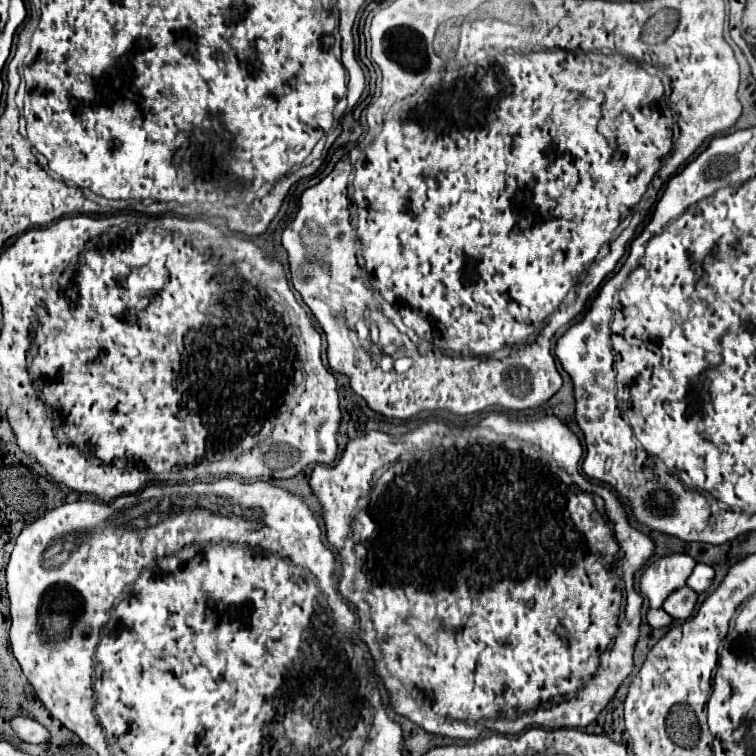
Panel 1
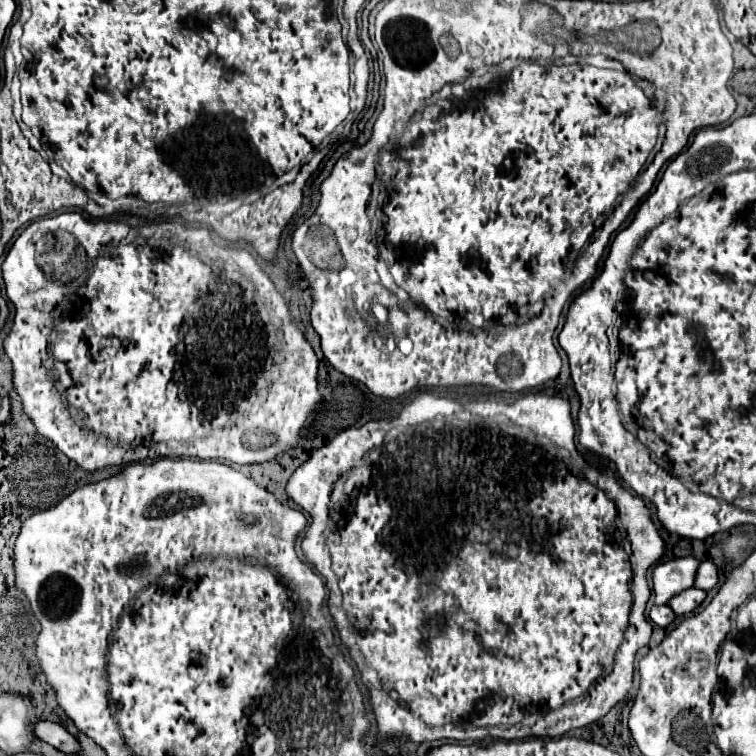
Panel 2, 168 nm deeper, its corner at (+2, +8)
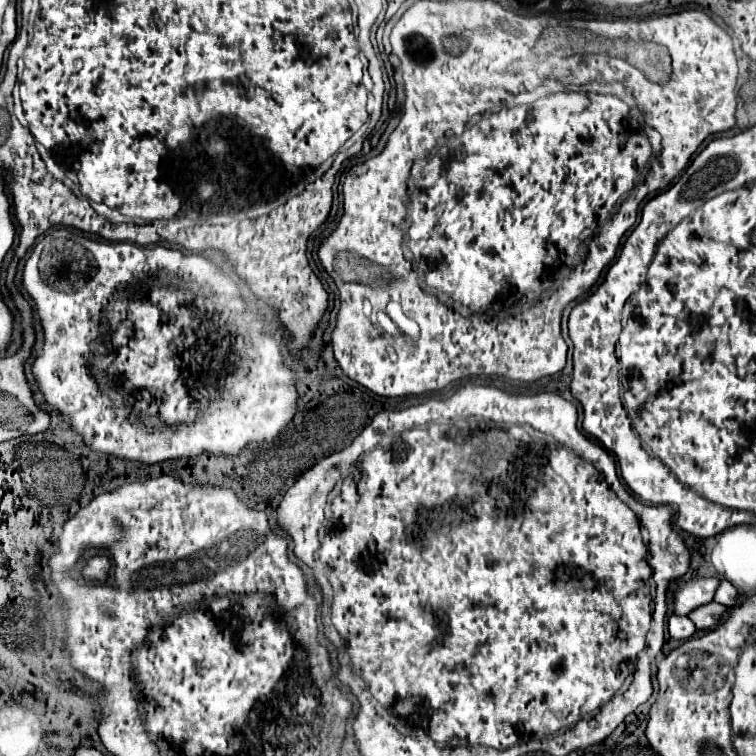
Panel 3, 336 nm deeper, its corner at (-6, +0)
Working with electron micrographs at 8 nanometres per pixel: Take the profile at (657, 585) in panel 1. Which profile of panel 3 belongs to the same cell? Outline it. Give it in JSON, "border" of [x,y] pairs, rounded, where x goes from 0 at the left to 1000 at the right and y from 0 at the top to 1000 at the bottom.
{"border":[[[914,763],[909,769],[898,769],[890,782],[890,811],[909,813],[919,803],[933,800],[943,792],[948,774],[948,763]]]}

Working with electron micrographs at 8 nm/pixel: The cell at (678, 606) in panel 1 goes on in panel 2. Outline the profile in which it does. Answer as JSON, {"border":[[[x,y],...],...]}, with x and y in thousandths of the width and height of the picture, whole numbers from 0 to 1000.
{"border":[[[914,776],[914,779],[906,779],[903,784],[893,787],[882,800],[885,800],[896,813],[911,813],[911,811],[917,811],[917,808],[933,795],[933,790],[935,790],[933,782],[925,782],[925,779],[919,779],[919,776]]]}

